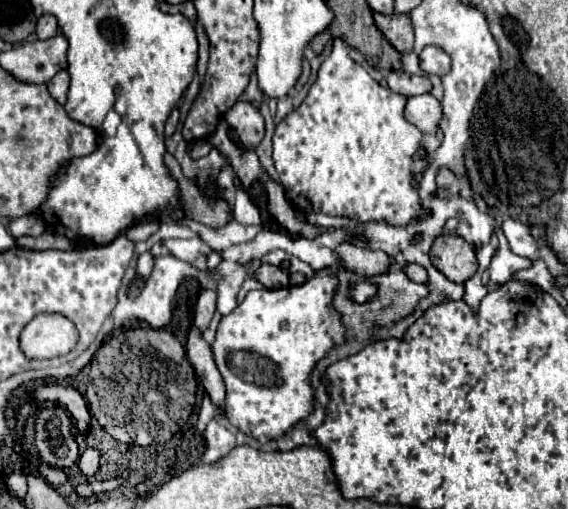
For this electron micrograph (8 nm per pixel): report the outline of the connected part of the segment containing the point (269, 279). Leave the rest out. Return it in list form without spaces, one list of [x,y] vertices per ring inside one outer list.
[[[262,263],[258,269],[256,269],[256,279],[264,285],[264,287],[286,287],[290,281],[288,281],[288,275],[270,265],[270,263]]]

